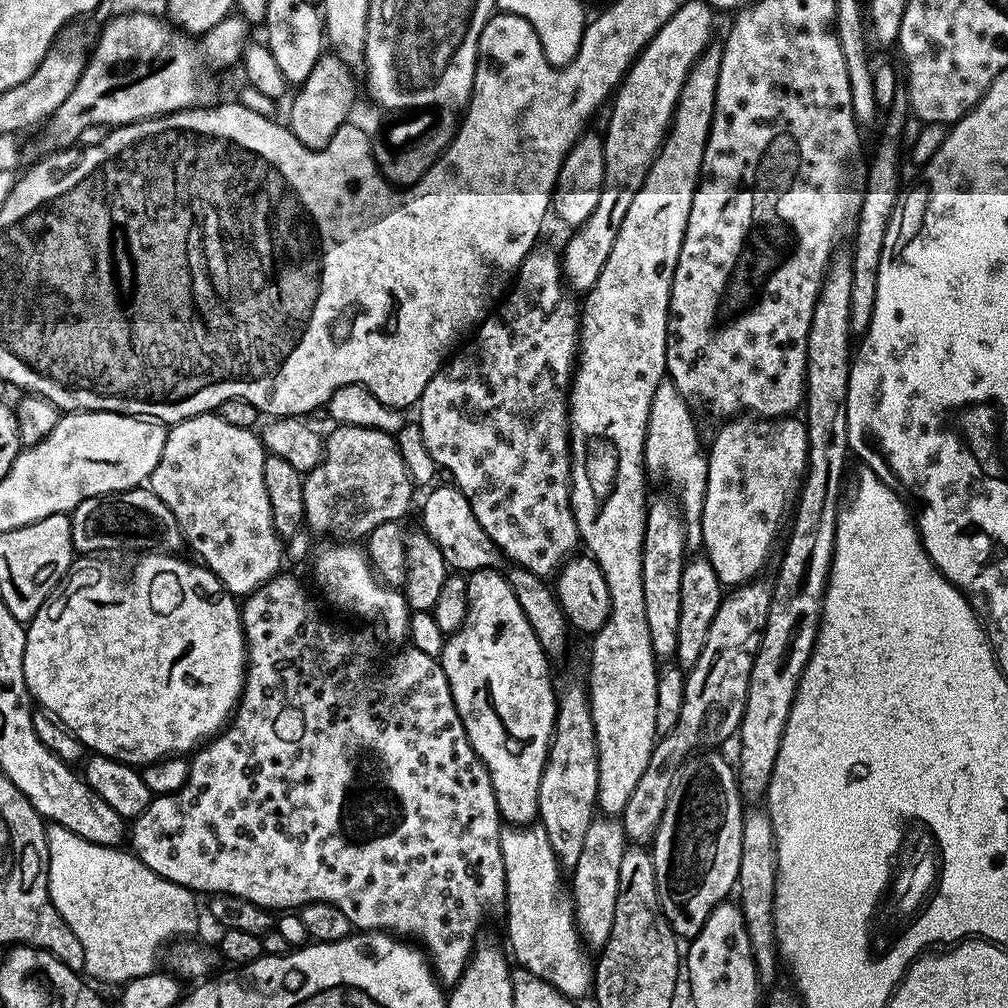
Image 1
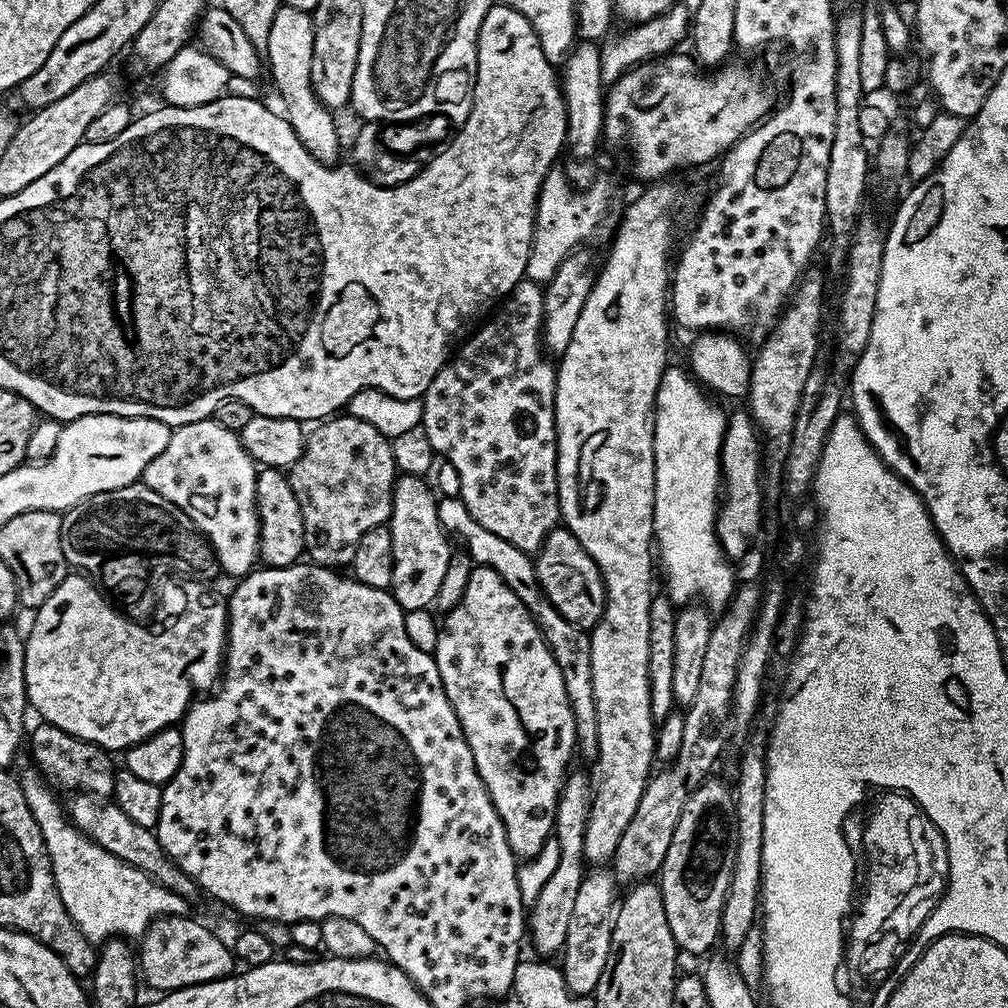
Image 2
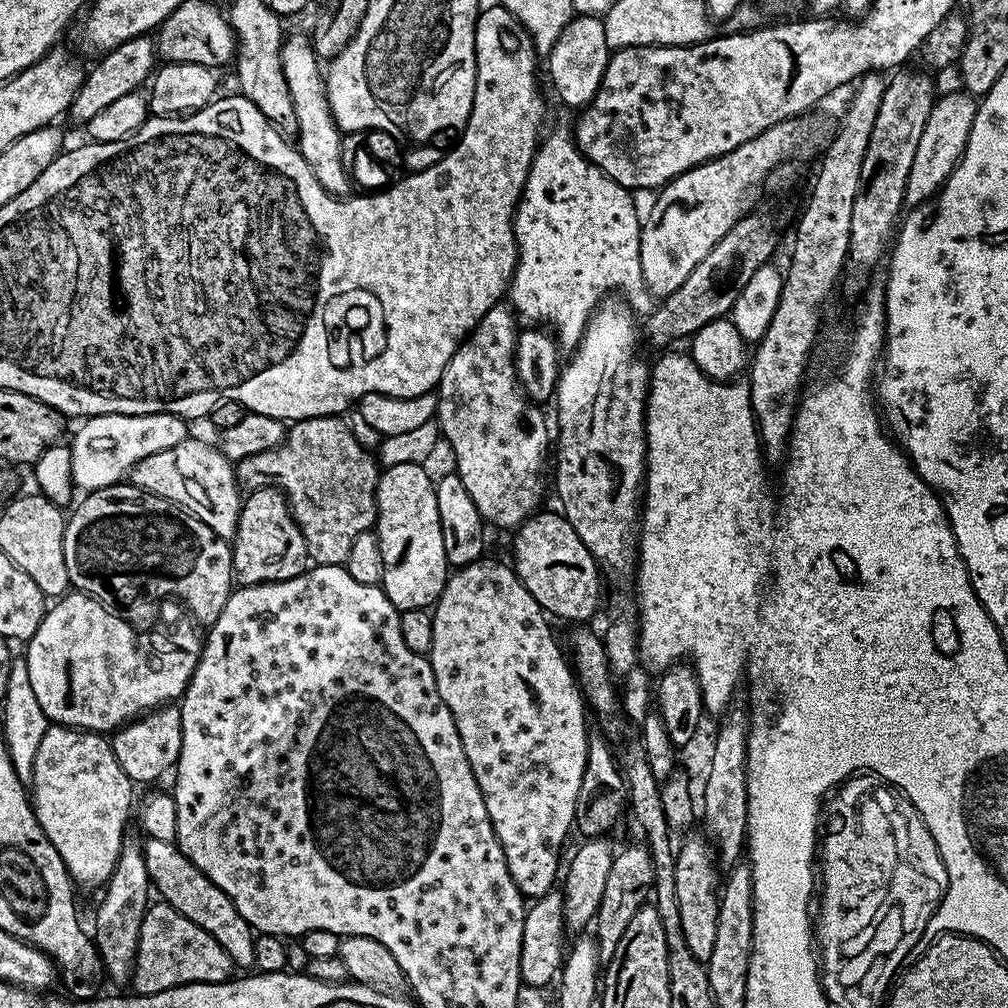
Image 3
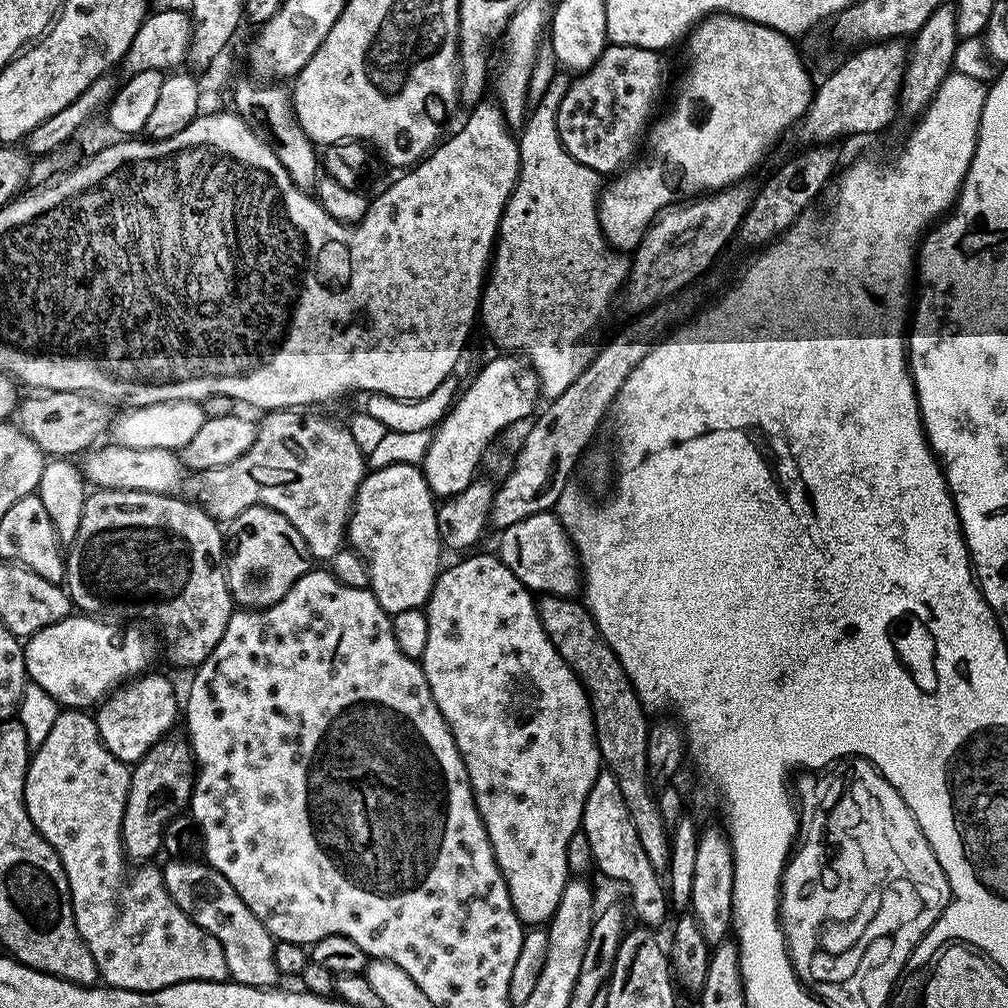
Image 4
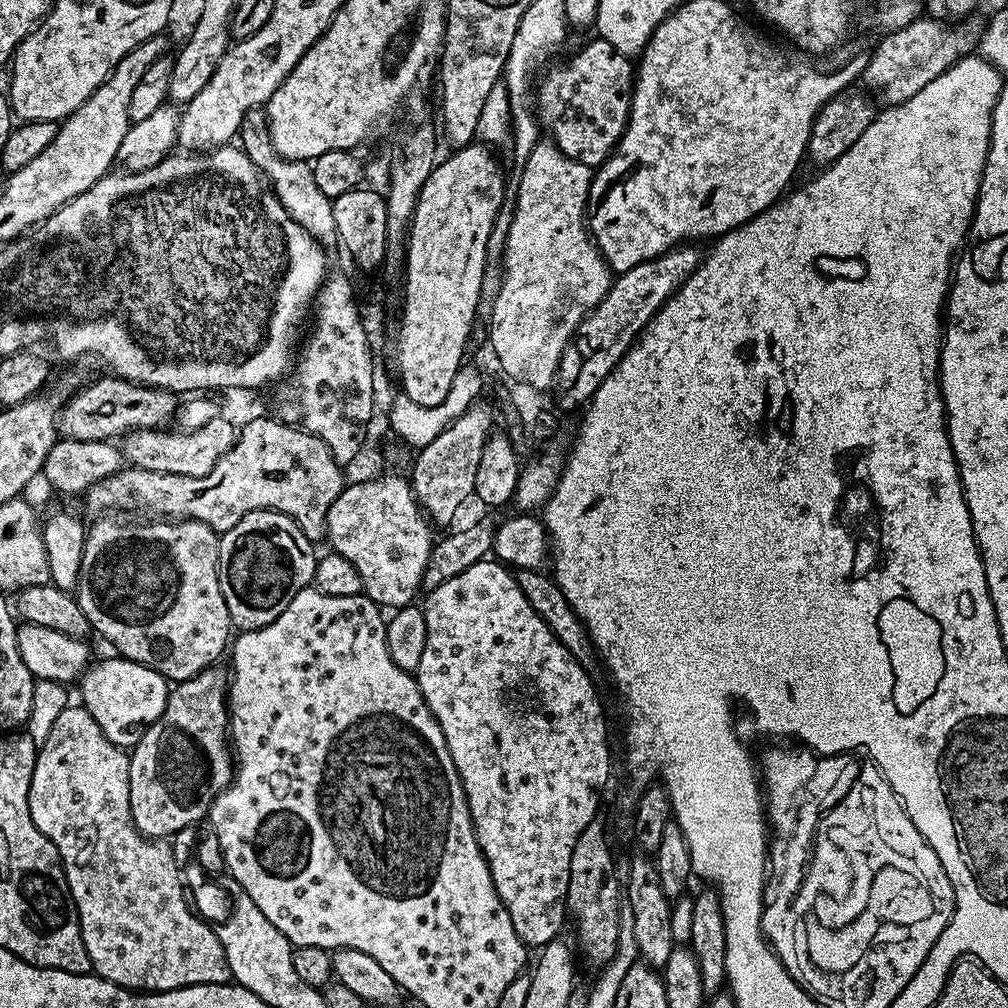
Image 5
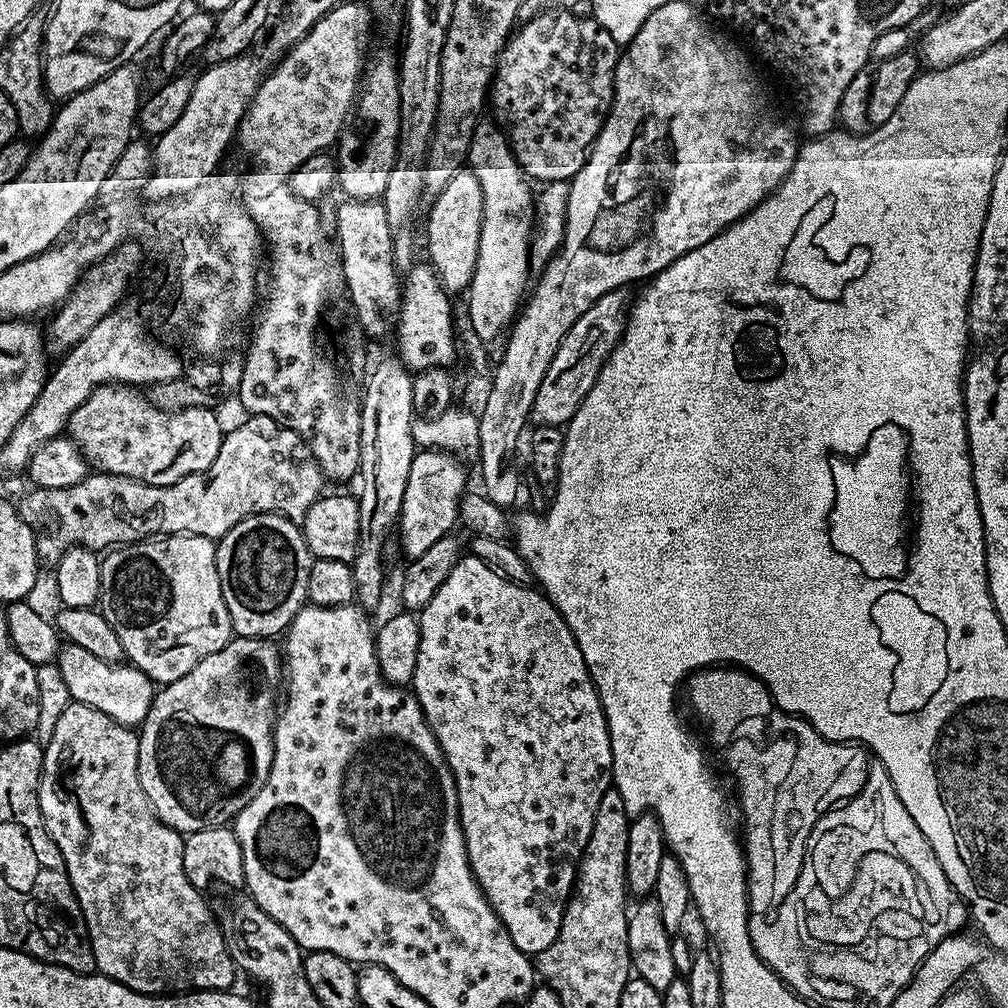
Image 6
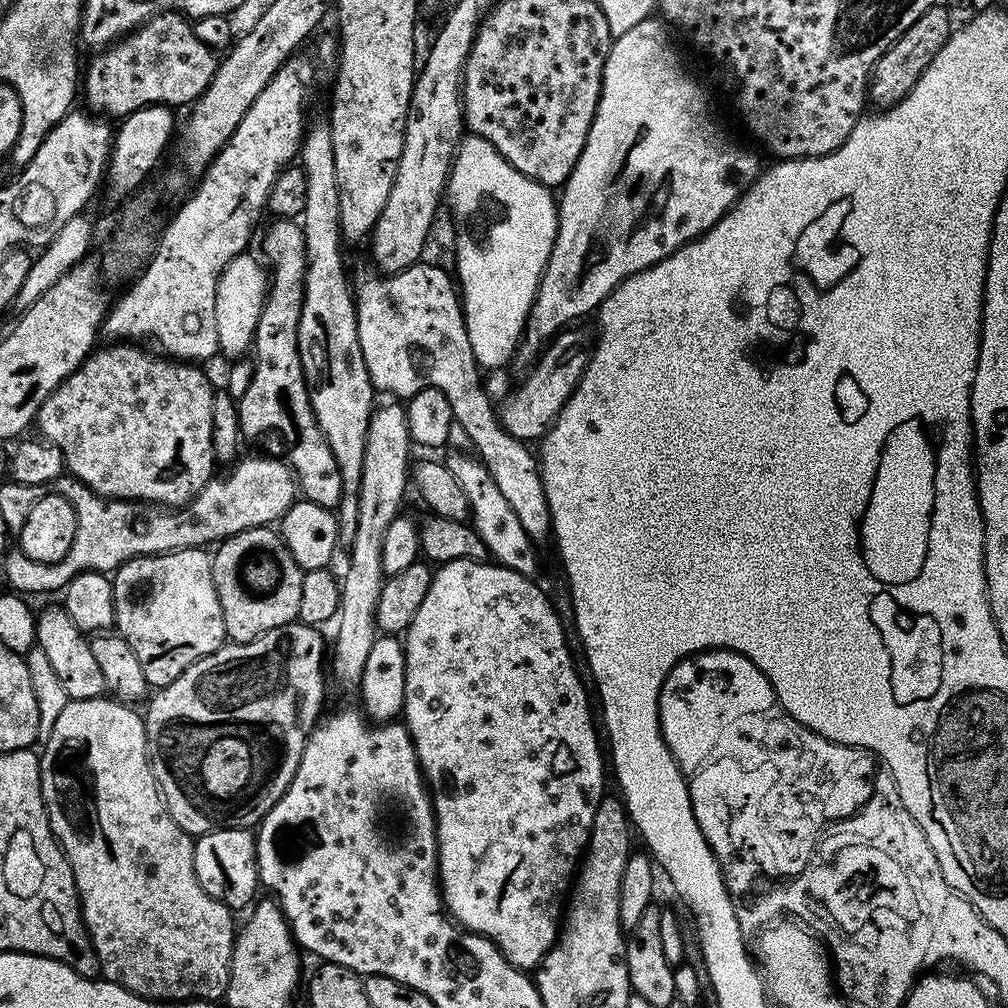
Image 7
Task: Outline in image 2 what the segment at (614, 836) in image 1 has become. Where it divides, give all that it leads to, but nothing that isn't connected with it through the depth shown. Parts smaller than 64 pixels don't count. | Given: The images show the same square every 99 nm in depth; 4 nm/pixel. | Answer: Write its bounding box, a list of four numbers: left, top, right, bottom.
[562,866,618,996]

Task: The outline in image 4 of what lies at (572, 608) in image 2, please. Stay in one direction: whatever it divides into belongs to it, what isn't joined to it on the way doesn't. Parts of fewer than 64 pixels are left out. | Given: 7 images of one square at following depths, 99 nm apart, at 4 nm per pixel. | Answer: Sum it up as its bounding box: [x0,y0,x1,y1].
[498,511,582,597]

